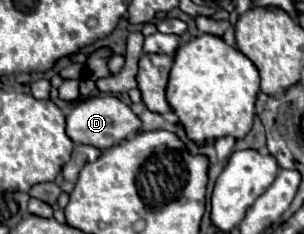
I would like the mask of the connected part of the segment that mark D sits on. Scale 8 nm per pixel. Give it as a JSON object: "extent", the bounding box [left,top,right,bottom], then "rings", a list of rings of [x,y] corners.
{"extent":[67,95,141,149],"rings":[[[113,95],[91,97],[67,115],[67,135],[73,139],[73,143],[93,145],[97,149],[107,149],[139,129],[141,129],[139,117],[123,101],[119,101]]]}

